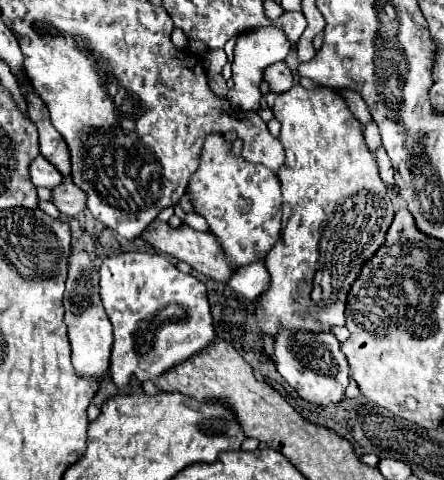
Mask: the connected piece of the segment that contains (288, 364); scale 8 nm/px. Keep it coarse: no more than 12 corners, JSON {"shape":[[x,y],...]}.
{"shape":[[333,334],[275,338],[299,398],[339,404],[351,368]]}

